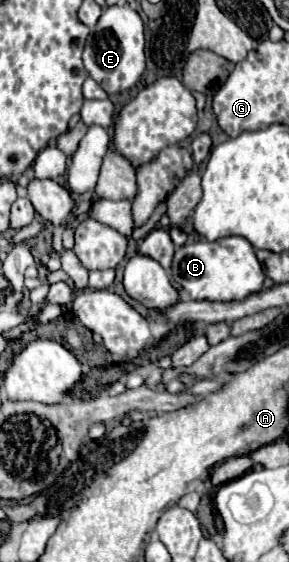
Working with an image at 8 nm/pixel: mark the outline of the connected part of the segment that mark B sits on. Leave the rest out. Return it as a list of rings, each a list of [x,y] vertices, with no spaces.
[[[222,237],[216,241],[186,243],[176,249],[170,275],[186,289],[190,299],[208,301],[244,301],[262,291],[264,269],[252,243],[244,237]]]

